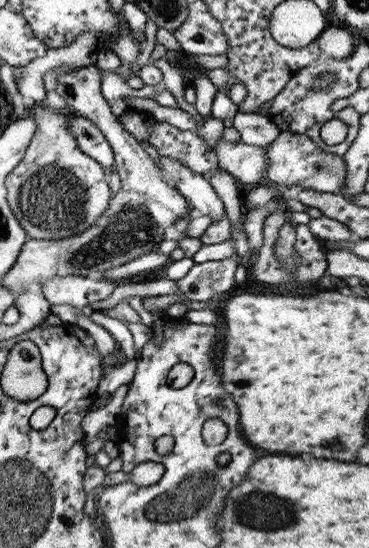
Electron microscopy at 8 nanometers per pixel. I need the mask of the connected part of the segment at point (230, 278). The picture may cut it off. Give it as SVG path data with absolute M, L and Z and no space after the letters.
M232 258L194 263L186 275L175 280L176 290L192 302L206 302L234 284L236 267Z

